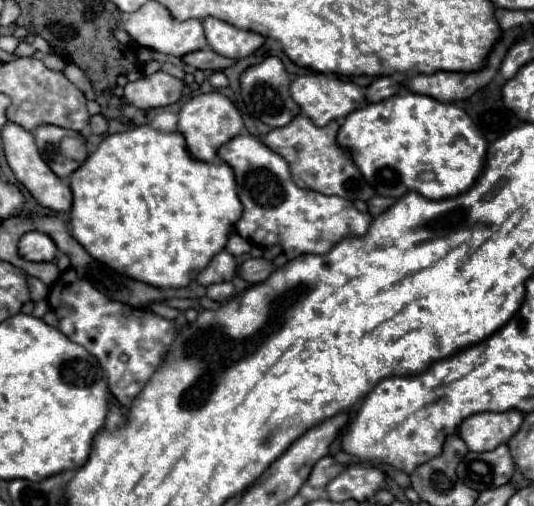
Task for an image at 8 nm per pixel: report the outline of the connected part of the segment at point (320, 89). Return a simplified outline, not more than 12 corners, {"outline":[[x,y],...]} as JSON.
{"outline":[[324,74],[298,76],[290,94],[326,126],[360,108],[365,89]]}

